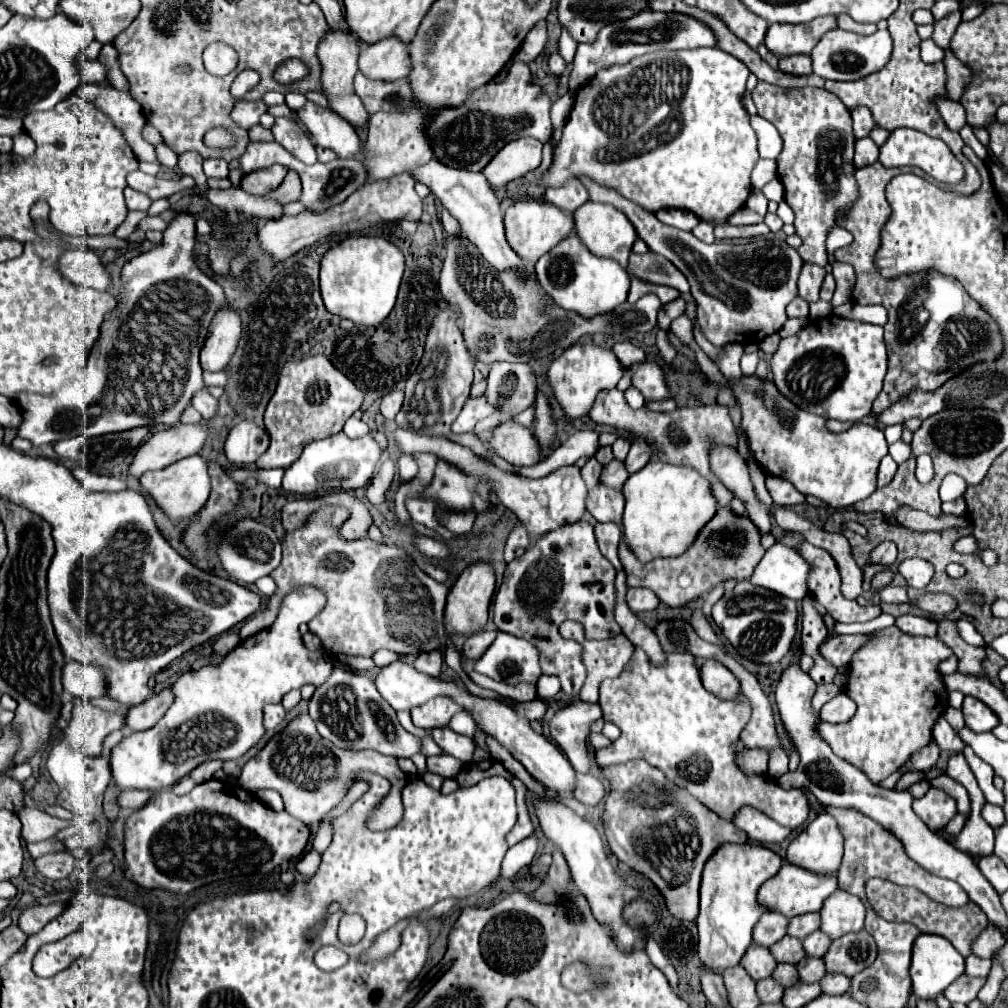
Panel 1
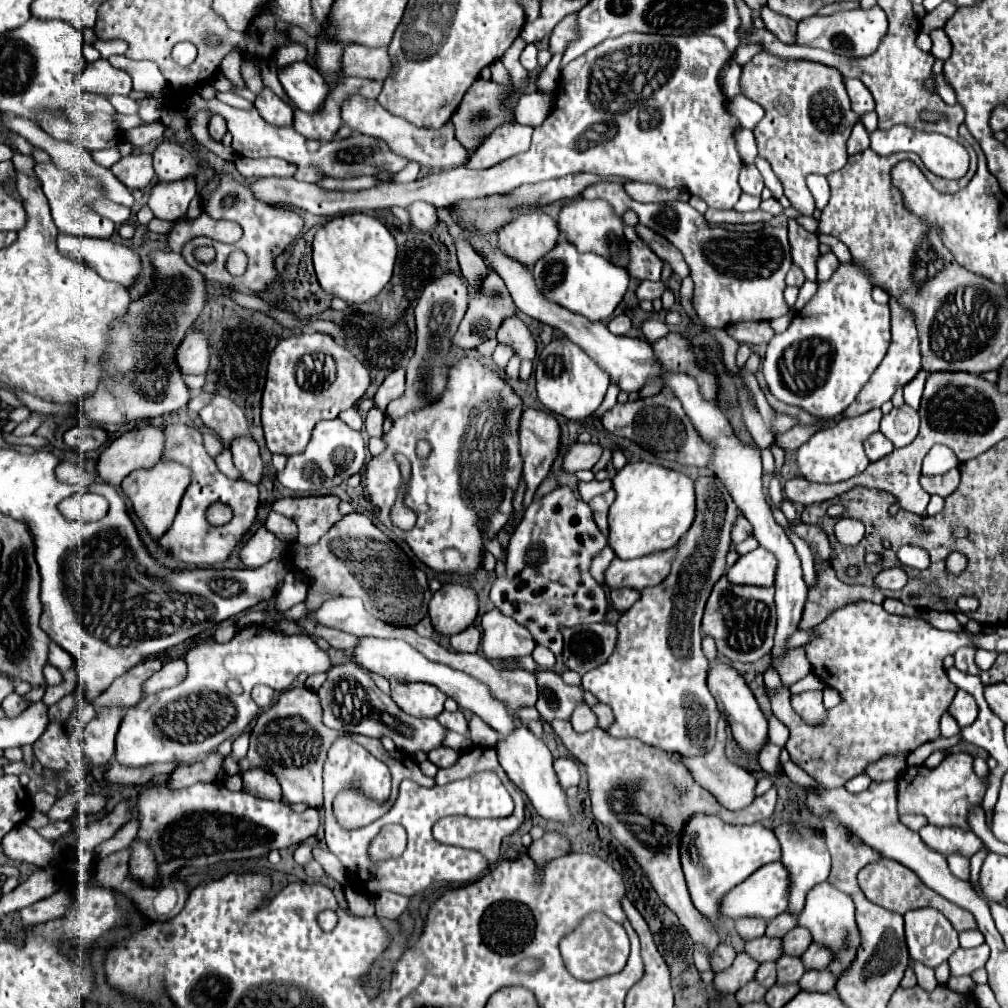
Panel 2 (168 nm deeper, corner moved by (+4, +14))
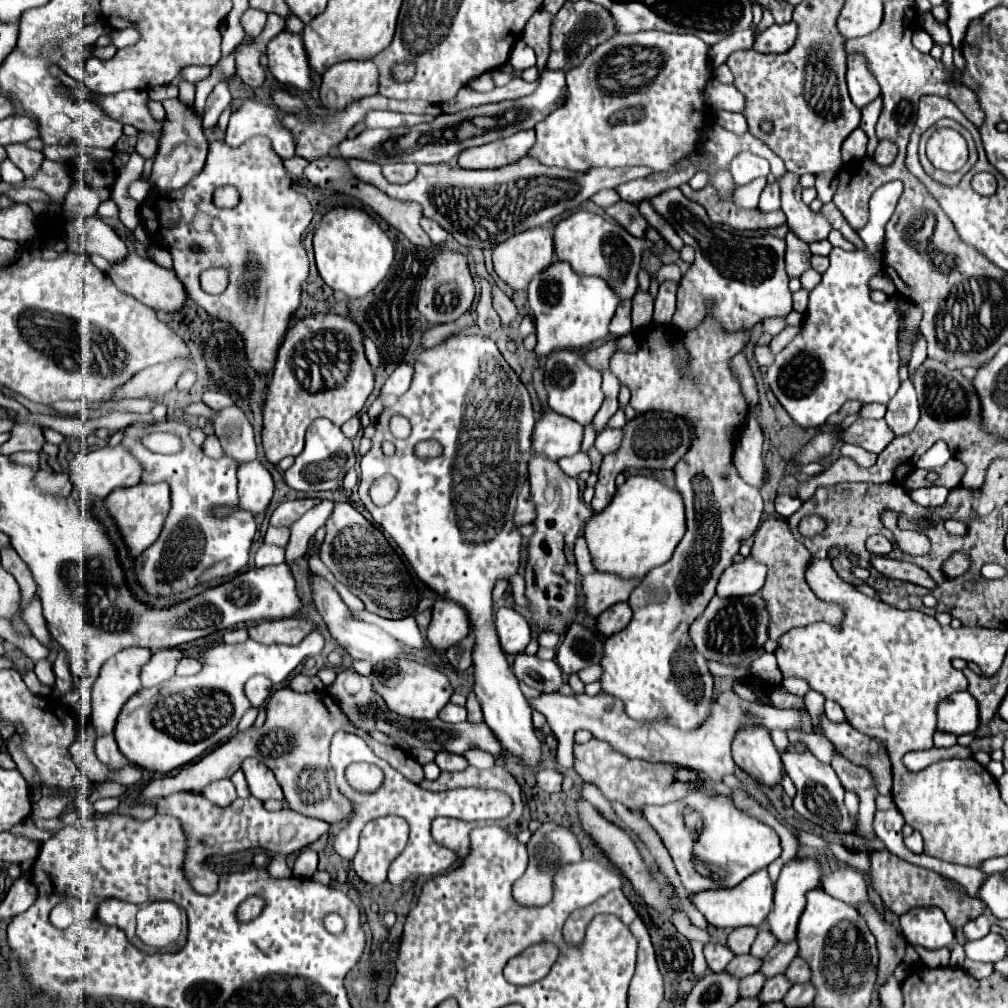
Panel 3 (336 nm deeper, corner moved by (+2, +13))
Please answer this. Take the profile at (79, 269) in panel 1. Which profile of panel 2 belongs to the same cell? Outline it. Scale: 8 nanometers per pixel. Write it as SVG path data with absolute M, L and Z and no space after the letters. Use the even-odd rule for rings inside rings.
M59 234L57 250L63 256L83 260L101 278L119 282L125 288L131 288L141 274L139 252L125 244L115 244L111 240L99 240L99 238L81 238L81 236Z

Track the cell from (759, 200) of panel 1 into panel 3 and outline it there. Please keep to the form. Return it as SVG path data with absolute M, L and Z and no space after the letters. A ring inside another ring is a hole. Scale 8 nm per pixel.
M739 153L731 165L729 171L735 179L737 185L749 185L757 177L767 177L769 175L769 163L757 155L751 153Z

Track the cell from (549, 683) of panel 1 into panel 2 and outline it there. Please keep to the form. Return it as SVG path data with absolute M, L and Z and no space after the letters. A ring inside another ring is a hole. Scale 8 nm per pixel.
M537 644L533 650L533 658L539 664L539 668L553 668L555 666L555 654L547 646Z

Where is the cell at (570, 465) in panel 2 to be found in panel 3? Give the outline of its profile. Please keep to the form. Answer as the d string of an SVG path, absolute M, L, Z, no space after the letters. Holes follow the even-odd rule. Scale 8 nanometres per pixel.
M605 429L605 431L601 431L601 435L597 435L595 449L601 455L607 455L607 453L617 451L619 443L621 443L621 429Z

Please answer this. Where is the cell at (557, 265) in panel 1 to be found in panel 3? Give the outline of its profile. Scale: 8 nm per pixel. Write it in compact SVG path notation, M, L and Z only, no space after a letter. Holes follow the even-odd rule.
M555 261L551 263L547 269L543 269L531 283L529 283L529 305L531 311L535 315L535 327L537 327L537 347L535 347L535 355L537 357L545 357L555 349L581 349L597 339L603 339L609 335L607 325L615 315L615 309L619 305L619 297L617 293L611 289L611 285L601 279L601 277L585 277L579 275L571 269L569 263L565 261Z

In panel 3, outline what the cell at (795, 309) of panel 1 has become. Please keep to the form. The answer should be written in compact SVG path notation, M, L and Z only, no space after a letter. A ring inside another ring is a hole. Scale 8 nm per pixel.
M791 231L787 233L787 253L785 253L785 263L787 263L787 273L791 279L799 277L805 269L809 269L809 259L811 251L807 243L801 243Z

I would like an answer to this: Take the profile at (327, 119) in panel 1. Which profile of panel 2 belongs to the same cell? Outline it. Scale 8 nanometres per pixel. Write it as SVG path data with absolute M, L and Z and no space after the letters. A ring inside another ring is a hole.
M293 62L281 68L277 74L285 94L293 100L299 110L319 110L329 94L329 86L325 84L323 76L309 62Z

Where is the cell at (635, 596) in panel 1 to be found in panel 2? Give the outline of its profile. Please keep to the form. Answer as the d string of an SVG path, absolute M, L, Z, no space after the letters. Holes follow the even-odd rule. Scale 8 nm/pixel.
M631 588L611 590L611 594L609 594L611 606L613 606L617 612L627 612L637 598L639 598L639 592L637 592L637 590L631 590Z

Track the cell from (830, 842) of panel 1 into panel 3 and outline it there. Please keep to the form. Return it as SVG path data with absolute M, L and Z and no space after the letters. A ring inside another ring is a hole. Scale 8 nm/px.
M807 857L807 859L791 859L783 865L781 869L781 875L777 879L777 885L775 885L775 907L767 919L767 925L769 929L773 931L773 935L777 935L779 941L789 941L789 939L795 939L797 935L797 923L799 923L799 917L805 909L805 895L807 891L819 887L821 883L821 875L823 875L823 865L817 857Z

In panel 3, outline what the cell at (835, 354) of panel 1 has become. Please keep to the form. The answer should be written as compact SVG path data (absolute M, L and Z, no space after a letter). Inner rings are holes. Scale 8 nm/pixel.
M901 181L885 183L873 193L869 201L869 223L859 231L865 249L851 253L833 249L829 253L831 265L823 273L821 283L809 293L809 307L801 331L767 369L771 391L801 427L823 425L849 399L887 405L899 389L897 301L891 297L887 303L873 303L867 283L873 275L881 273L879 251L883 245L883 227L891 219L901 193Z

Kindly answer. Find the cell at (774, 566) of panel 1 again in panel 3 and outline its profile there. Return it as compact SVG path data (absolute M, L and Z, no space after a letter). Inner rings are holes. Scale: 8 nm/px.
M745 557L741 563L733 563L725 569L719 579L717 595L721 597L741 597L759 593L765 585L767 565L757 563L753 557Z

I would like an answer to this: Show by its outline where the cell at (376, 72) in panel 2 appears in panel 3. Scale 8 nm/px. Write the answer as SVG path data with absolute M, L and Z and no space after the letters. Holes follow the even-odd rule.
M371 59L341 61L337 65L331 65L323 73L319 95L329 111L339 111L349 101L375 95L377 89L379 89L379 69Z

